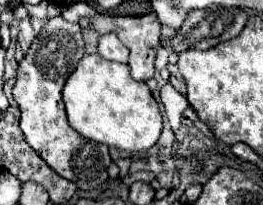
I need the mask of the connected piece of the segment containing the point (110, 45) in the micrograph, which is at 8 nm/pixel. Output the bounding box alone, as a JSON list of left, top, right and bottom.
[98,34,128,62]

